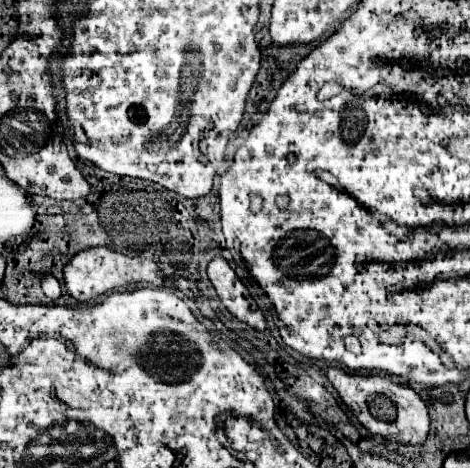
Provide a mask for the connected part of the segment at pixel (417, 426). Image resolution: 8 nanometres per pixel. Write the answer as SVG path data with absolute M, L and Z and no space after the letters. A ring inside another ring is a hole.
M328 369L328 381L338 391L344 405L354 417L374 435L384 437L388 443L400 445L424 445L430 431L430 415L424 401L414 393L412 387L398 385L386 377L360 377L348 375L342 369Z

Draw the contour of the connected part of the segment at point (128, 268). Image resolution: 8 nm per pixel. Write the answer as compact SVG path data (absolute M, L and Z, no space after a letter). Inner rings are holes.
M92 247L86 251L76 253L70 263L64 267L64 283L68 293L78 301L78 303L88 303L98 299L100 295L108 293L110 289L126 287L130 283L152 283L160 285L162 283L162 273L156 267L154 261L140 261L126 257L118 251L112 251L108 247Z

